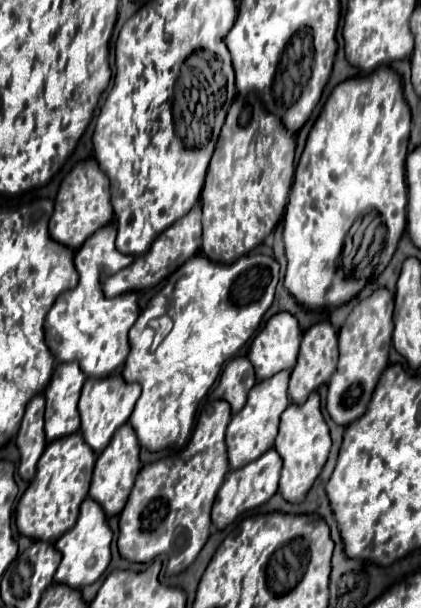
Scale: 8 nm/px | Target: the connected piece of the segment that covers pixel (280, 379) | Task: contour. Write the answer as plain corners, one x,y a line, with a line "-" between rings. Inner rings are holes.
279,371
277,375
255,383
255,387
249,391
245,407
237,415
233,415
233,419
227,427
227,437
225,437
231,469
251,463
253,459
261,457
267,449
273,447
277,427
279,427
279,417
285,411
285,407
289,405
287,383
289,383
289,371

